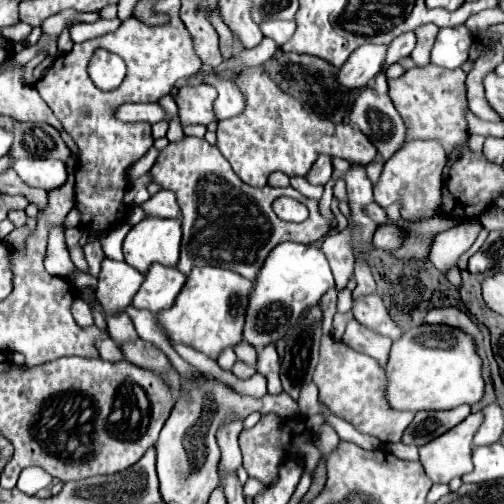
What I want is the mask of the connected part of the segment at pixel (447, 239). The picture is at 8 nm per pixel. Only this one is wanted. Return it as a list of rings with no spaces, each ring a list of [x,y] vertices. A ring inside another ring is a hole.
[[[476,219],[458,224],[454,232],[440,232],[432,246],[430,262],[442,274],[446,274],[450,268],[454,268],[458,264],[460,256],[474,244],[474,240],[482,228],[482,224]]]

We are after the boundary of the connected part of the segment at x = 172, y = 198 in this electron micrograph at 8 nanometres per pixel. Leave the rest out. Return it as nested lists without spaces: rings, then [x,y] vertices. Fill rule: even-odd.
[[[160,190],[158,194],[150,196],[144,204],[140,204],[146,216],[158,216],[158,218],[178,218],[180,216],[180,206],[176,200],[176,194],[168,190]]]

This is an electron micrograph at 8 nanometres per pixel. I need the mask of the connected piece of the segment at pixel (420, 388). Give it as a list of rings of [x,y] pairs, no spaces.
[[[416,326],[412,330],[406,330],[400,340],[392,342],[388,364],[386,364],[386,400],[390,408],[396,410],[452,410],[460,404],[474,404],[484,394],[484,378],[482,378],[482,360],[476,354],[474,340],[450,326]]]

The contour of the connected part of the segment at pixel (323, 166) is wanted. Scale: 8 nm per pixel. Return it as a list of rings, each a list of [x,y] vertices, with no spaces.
[[[322,154],[322,156],[314,162],[314,166],[310,168],[310,172],[306,174],[306,180],[308,180],[310,184],[320,184],[320,186],[324,186],[324,184],[330,180],[330,176],[332,176],[330,158]]]

